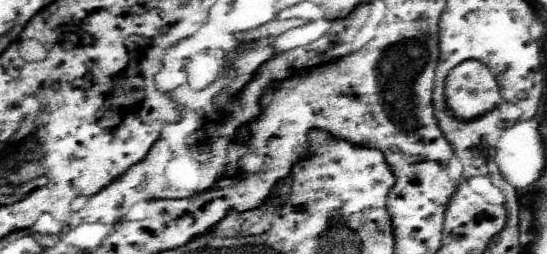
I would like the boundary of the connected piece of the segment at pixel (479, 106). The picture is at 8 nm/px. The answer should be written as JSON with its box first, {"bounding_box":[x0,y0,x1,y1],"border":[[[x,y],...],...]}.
{"bounding_box":[446,60,502,118],"border":[[[464,60],[446,78],[446,104],[456,118],[476,118],[502,102],[496,78],[478,60]]]}

